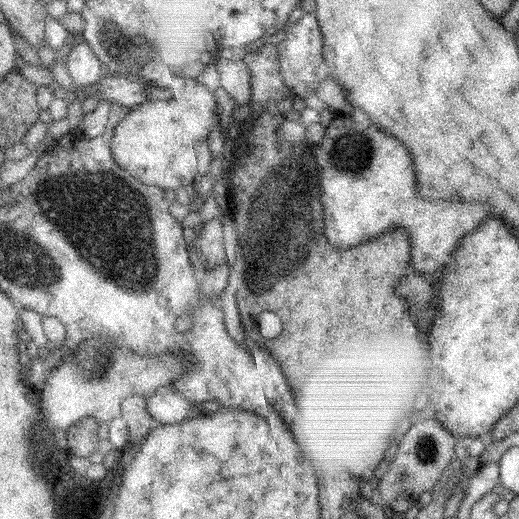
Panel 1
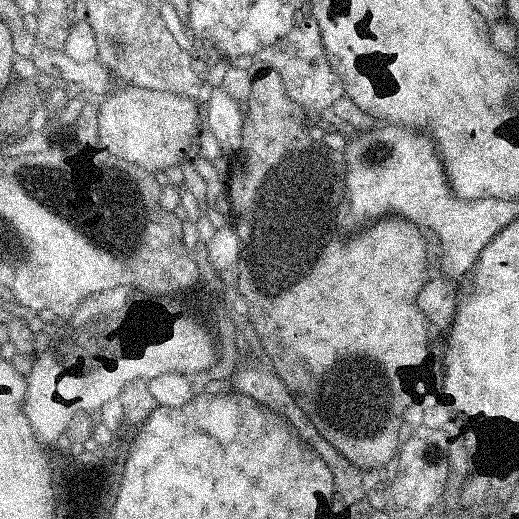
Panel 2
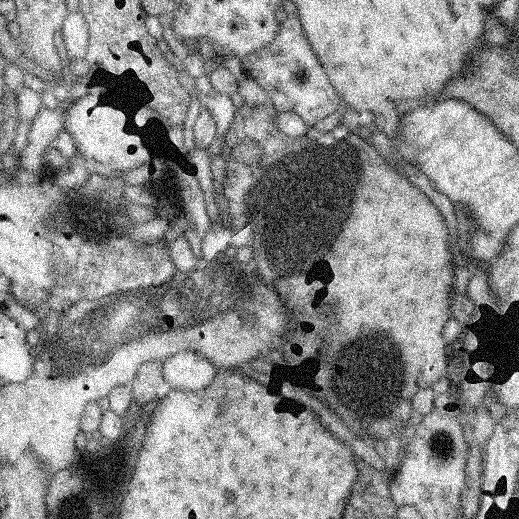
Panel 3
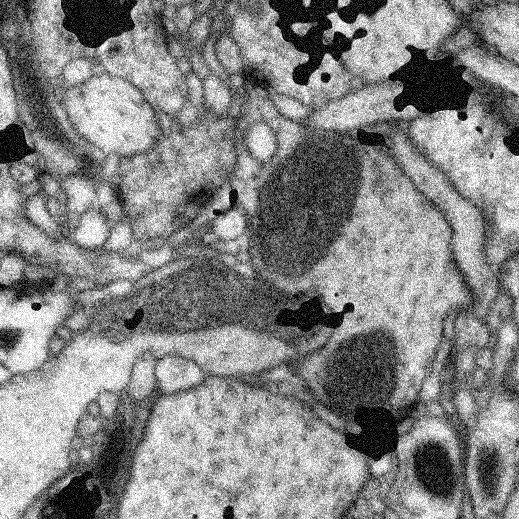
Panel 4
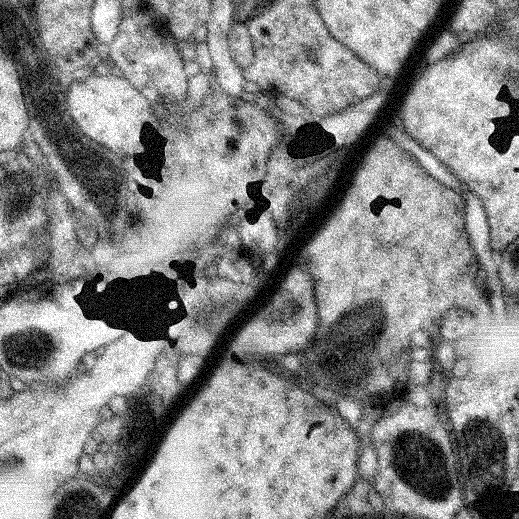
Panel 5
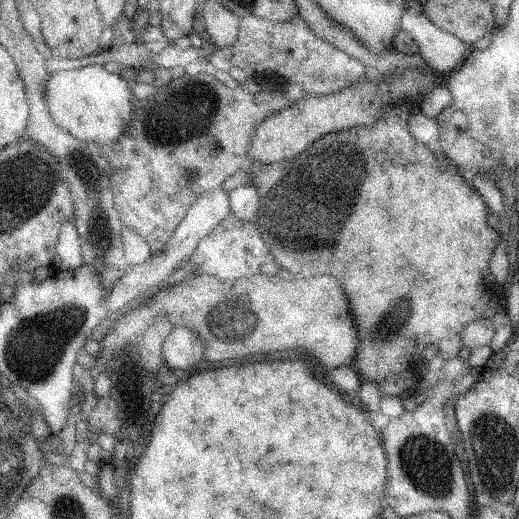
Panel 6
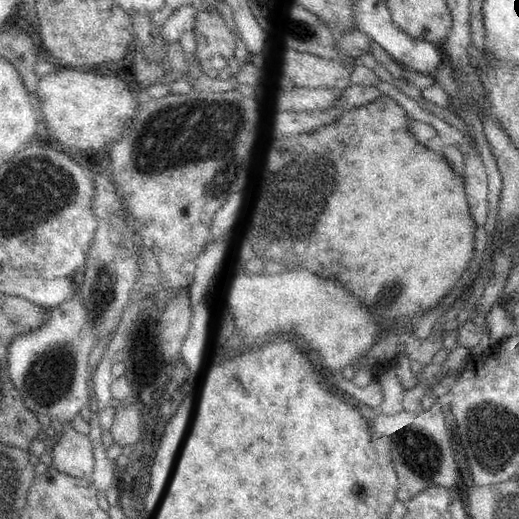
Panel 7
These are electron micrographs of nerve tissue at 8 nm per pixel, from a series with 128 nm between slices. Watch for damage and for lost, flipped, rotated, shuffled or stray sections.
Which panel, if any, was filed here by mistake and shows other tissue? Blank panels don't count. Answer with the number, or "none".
none

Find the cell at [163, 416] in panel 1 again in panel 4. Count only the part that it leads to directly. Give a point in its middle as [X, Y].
[174, 374]

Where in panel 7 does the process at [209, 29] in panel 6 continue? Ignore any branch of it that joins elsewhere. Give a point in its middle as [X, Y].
[254, 39]

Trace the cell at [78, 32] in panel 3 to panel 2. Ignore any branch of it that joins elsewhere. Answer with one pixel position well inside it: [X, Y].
[80, 45]

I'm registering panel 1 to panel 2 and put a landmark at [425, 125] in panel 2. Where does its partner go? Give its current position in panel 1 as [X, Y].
[421, 114]

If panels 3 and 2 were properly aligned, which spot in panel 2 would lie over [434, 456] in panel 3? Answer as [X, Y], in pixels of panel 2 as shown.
[424, 466]

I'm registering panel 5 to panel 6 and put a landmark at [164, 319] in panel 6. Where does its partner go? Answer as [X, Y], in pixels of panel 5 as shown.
[183, 331]

